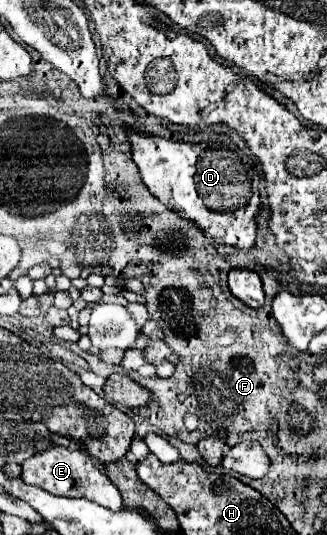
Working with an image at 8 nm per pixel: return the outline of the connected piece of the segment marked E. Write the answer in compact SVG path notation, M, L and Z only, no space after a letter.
M63 446L49 448L49 450L29 458L27 462L23 462L21 478L27 484L39 486L51 494L87 498L87 500L97 502L101 506L107 506L111 510L119 510L123 504L121 494L117 492L117 486L109 480L109 476L103 472L103 468L91 456L85 456L83 450L79 452L79 450L71 450L71 448L63 448Z

